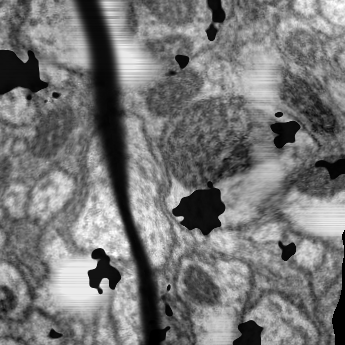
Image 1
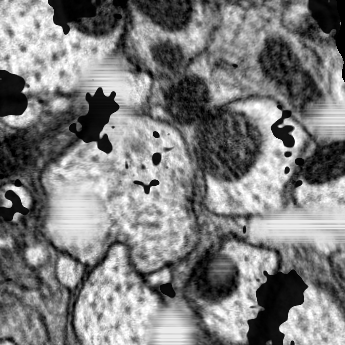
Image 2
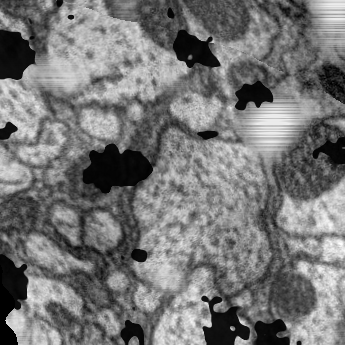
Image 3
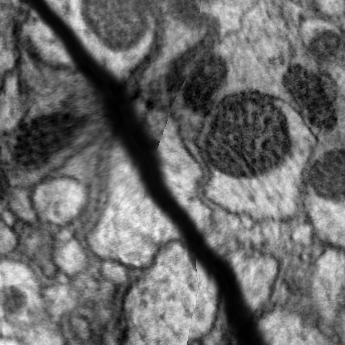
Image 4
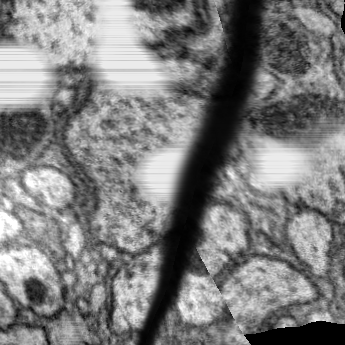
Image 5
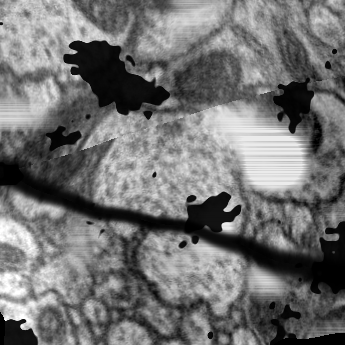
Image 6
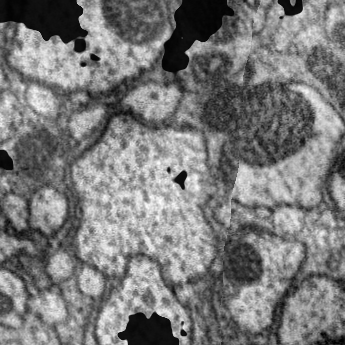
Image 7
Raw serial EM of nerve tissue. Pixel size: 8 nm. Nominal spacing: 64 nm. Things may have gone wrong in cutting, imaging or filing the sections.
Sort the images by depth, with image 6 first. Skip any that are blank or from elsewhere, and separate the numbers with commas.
6, 2, 3, 7, 1, 4, 5

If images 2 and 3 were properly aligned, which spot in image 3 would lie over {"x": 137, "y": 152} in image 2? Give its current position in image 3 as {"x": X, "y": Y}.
{"x": 208, "y": 174}

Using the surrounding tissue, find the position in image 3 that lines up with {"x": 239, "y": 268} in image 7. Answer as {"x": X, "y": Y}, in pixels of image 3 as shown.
{"x": 294, "y": 299}

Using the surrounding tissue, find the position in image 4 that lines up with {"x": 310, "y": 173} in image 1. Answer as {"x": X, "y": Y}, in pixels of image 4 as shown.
{"x": 316, "y": 171}

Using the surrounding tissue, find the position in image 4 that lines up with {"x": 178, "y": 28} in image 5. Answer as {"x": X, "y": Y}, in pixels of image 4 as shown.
{"x": 141, "y": 60}

